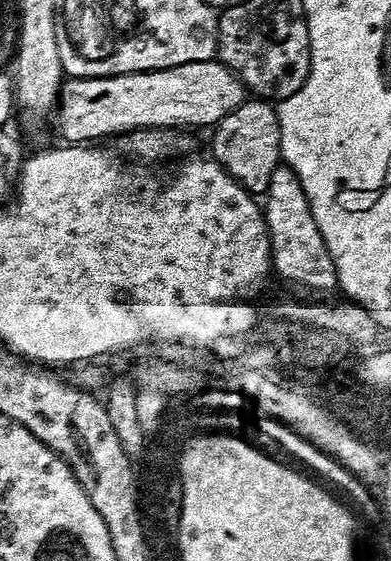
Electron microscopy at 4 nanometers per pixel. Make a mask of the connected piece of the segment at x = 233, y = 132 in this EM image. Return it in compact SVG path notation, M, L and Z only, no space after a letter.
M246 99L237 109L230 111L211 130L211 156L232 176L244 189L252 195L267 194L270 187L270 175L282 164L280 156L280 128L276 118L276 110L267 100Z

